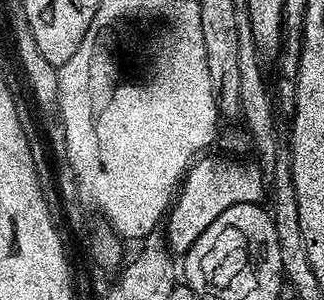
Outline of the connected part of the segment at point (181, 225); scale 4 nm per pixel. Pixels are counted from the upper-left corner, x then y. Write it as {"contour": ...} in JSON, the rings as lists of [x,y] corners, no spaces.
{"contour":[[[228,154],[204,155],[194,161],[186,172],[172,208],[167,216],[165,237],[169,248],[177,254],[189,251],[190,246],[233,205],[258,204],[267,192],[267,178],[256,161],[232,157]]]}

